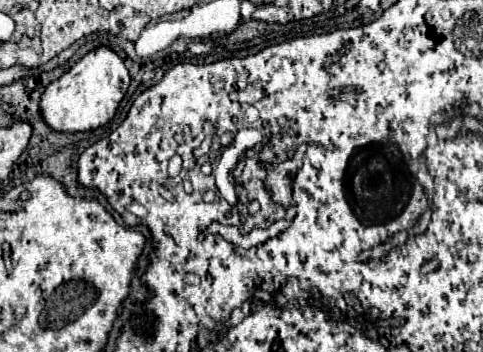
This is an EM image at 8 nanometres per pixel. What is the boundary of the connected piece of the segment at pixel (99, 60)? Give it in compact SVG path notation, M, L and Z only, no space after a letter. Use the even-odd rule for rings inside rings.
M100 45L88 51L70 71L66 71L60 79L52 81L46 87L40 99L44 121L52 129L66 133L98 129L114 117L122 97L126 95L128 85L130 85L130 75L124 65L124 59L110 47Z

